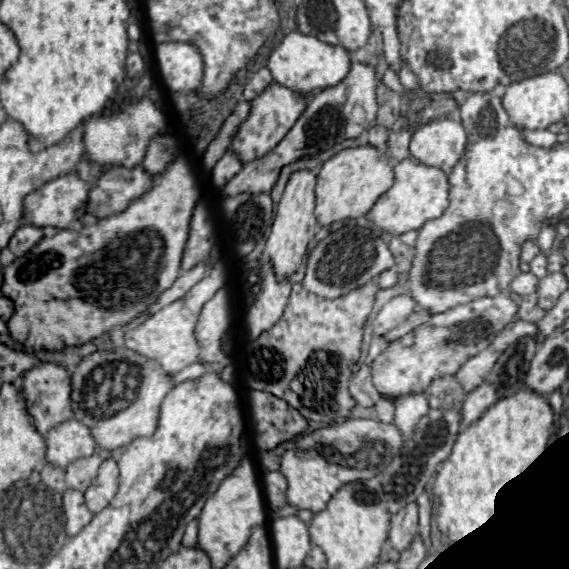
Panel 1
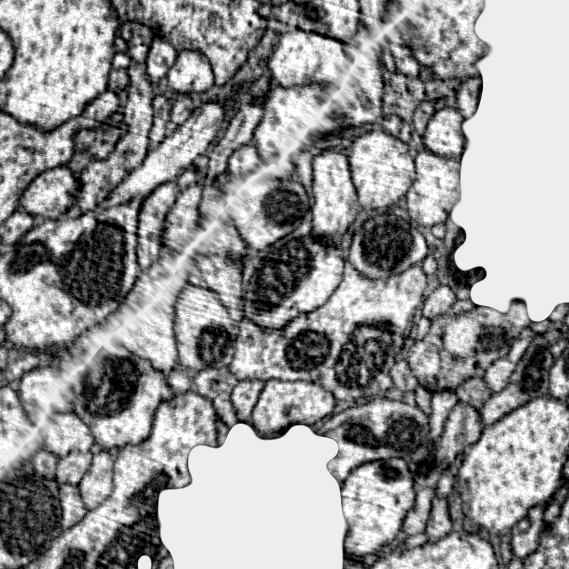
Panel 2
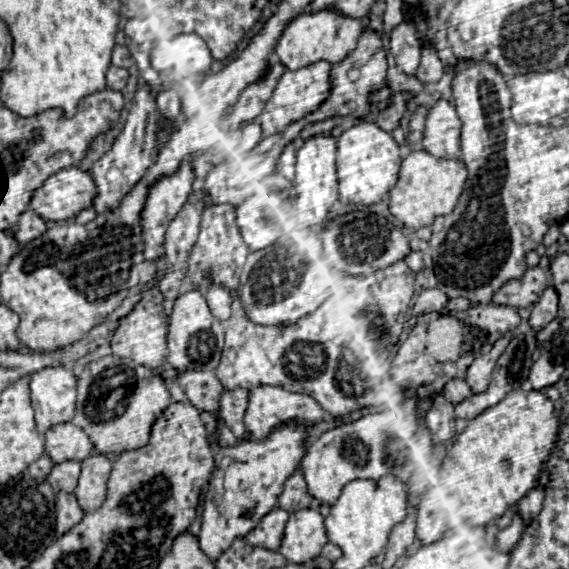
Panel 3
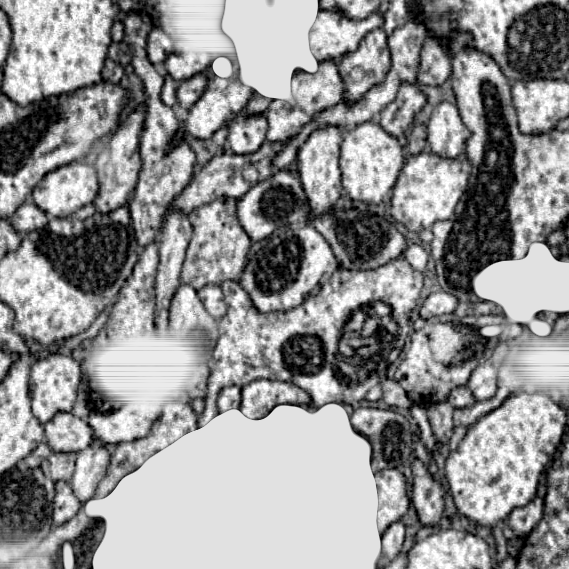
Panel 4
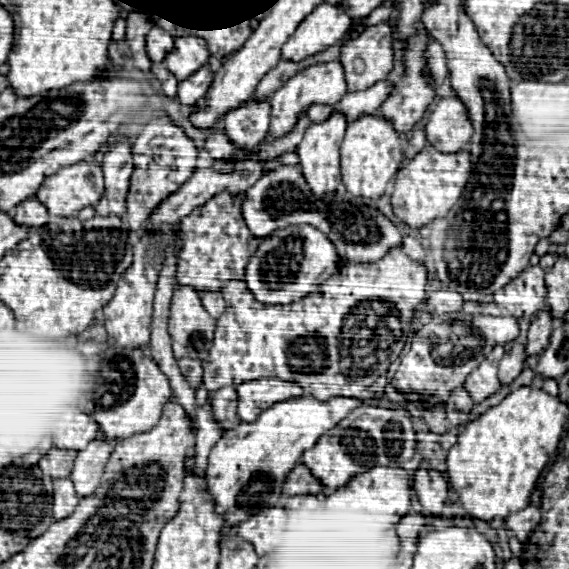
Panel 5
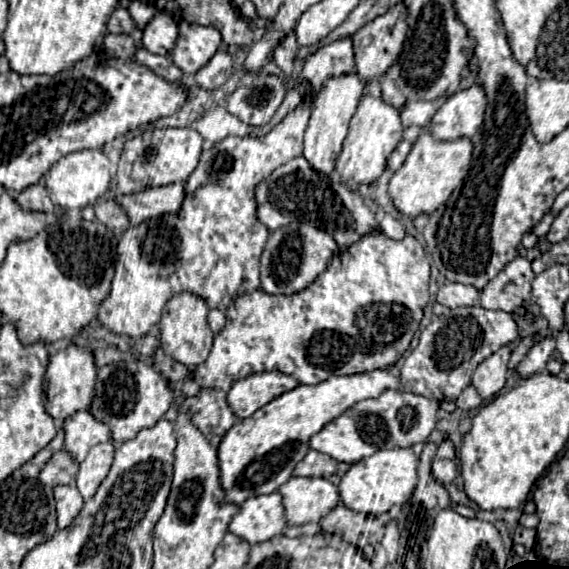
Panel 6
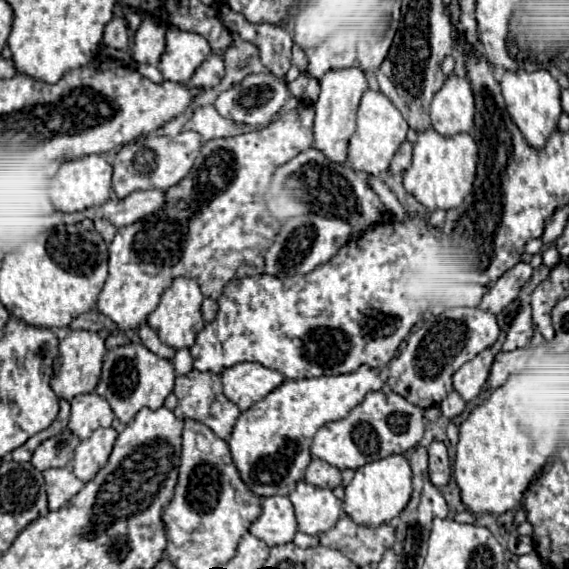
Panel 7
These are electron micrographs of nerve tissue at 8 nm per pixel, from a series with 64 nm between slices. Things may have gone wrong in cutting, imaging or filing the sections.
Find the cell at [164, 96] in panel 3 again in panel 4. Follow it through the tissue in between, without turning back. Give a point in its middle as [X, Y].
[168, 94]

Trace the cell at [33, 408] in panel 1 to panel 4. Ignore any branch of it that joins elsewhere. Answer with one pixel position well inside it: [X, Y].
[53, 384]

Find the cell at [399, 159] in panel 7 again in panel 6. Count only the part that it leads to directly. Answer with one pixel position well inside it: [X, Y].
[402, 152]

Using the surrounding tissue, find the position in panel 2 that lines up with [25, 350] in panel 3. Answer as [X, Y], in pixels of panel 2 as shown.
[17, 344]

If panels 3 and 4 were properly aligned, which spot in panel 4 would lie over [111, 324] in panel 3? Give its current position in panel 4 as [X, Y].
[108, 319]

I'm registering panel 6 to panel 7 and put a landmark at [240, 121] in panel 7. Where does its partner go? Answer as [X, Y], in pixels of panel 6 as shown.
[245, 117]

